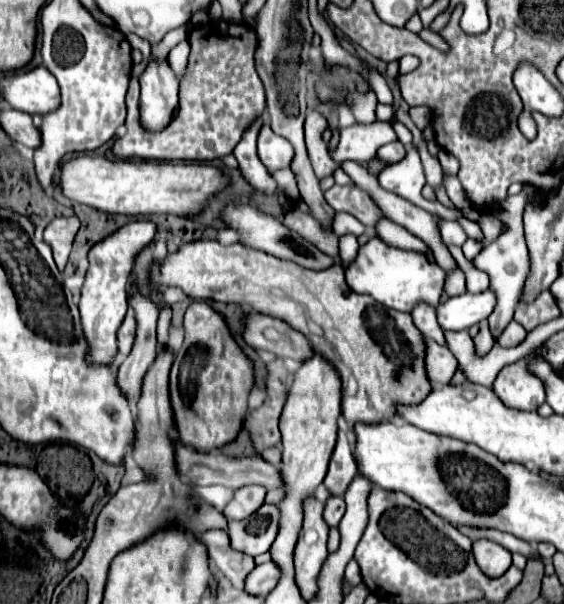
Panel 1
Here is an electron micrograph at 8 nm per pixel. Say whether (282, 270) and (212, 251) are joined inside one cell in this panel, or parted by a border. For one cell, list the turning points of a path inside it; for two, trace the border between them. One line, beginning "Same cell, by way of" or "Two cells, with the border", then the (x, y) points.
Same cell, by way of (273, 280)

